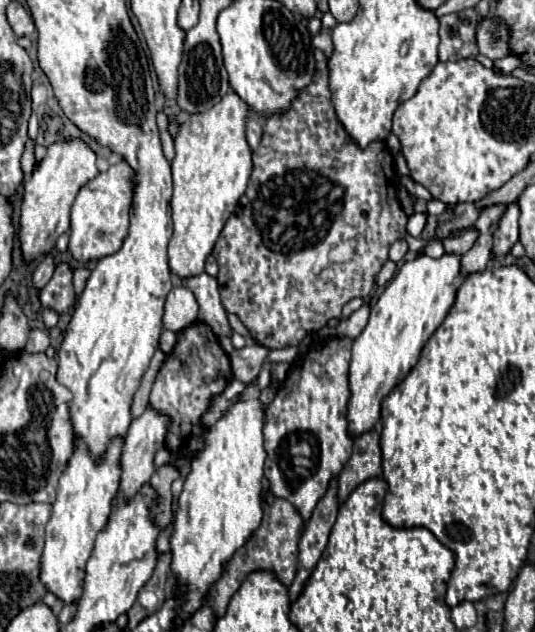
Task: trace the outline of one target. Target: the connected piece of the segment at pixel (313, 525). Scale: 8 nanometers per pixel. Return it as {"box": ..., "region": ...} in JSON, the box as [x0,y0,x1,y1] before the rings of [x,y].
{"box":[289,479,339,601],"region":[[[331,479],[325,495],[319,499],[317,507],[313,509],[313,515],[307,521],[303,537],[299,541],[299,571],[297,571],[297,577],[295,577],[293,585],[289,587],[289,599],[291,601],[295,601],[299,597],[307,577],[311,575],[313,567],[321,559],[321,553],[327,545],[327,539],[329,539],[331,527],[335,523],[337,511],[339,511],[337,479]]]}

